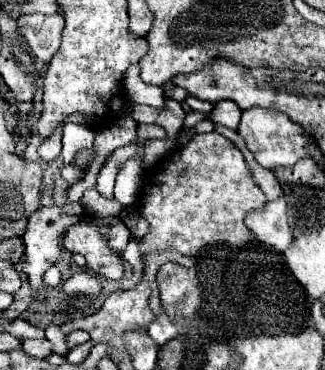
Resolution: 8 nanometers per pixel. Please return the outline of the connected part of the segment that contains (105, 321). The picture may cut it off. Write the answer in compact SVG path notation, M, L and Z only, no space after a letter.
M140 280L132 290L124 290L124 292L116 292L116 294L110 294L102 306L102 316L76 316L73 320L66 322L61 326L62 332L68 335L75 330L86 330L90 332L92 340L96 342L108 342L112 346L116 346L118 350L126 350L124 344L120 342L120 336L126 332L126 330L132 330L132 328L148 328L148 324L152 322L154 314L148 306L148 298L150 298L152 290L150 290L150 282L148 280Z

